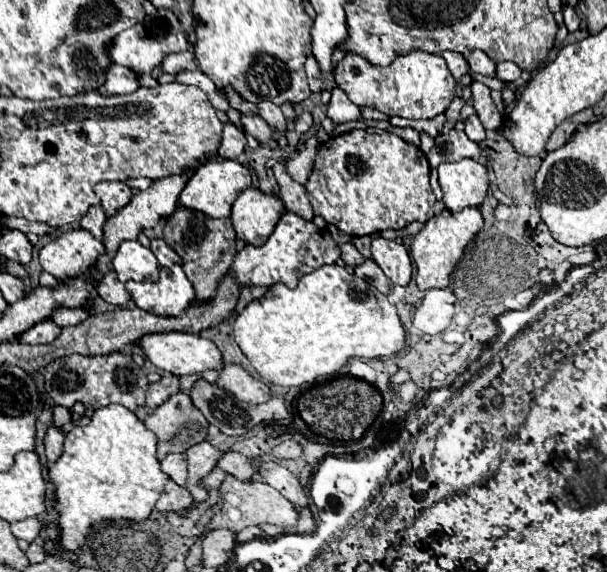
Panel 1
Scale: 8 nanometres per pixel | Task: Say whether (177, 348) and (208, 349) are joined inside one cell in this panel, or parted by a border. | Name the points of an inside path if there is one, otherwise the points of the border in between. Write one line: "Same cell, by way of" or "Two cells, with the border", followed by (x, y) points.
Same cell, by way of (192, 349)

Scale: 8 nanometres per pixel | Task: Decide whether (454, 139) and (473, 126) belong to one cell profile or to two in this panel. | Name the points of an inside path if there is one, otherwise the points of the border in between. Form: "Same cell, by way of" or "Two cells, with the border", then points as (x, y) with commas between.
Two cells, with the border (462, 127), (465, 131), (465, 134), (467, 134), (467, 136), (471, 140), (474, 140), (475, 142), (481, 144)

